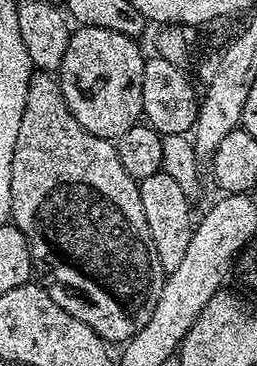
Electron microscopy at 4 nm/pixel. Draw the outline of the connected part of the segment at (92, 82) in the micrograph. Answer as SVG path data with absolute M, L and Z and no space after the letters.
M85 25L73 28L68 38L68 46L66 47L66 55L62 59L58 70L58 80L60 90L66 99L66 107L70 107L70 111L74 115L74 119L78 119L78 123L82 123L82 127L86 127L86 131L90 131L90 135L98 135L104 137L110 142L115 142L117 137L126 135L126 131L130 131L130 127L141 124L144 108L142 107L142 71L144 70L145 54L140 54L140 49L133 38L126 35L120 35L118 31L110 31L106 27L86 27Z

